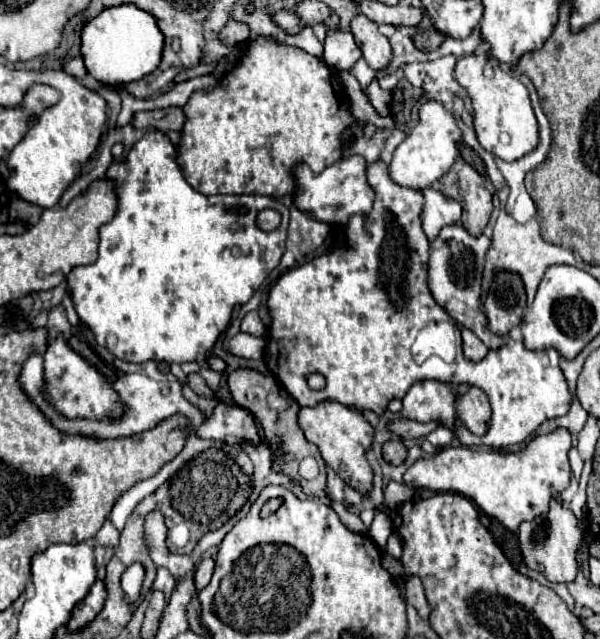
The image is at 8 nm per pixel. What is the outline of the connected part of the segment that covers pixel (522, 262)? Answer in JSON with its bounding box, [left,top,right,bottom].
[481,210,577,304]

